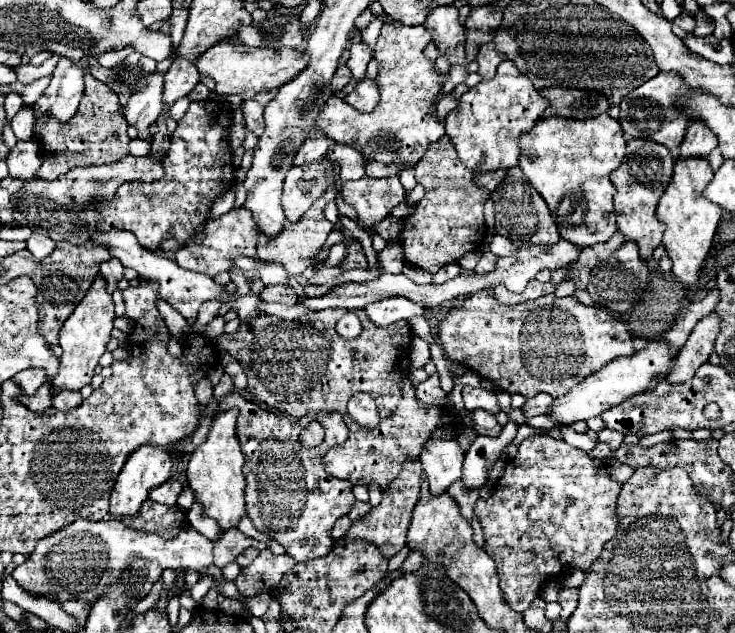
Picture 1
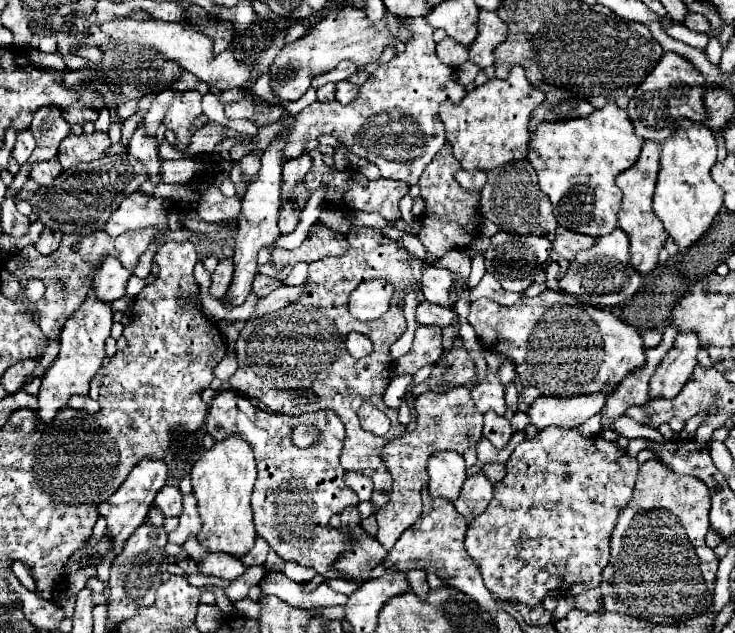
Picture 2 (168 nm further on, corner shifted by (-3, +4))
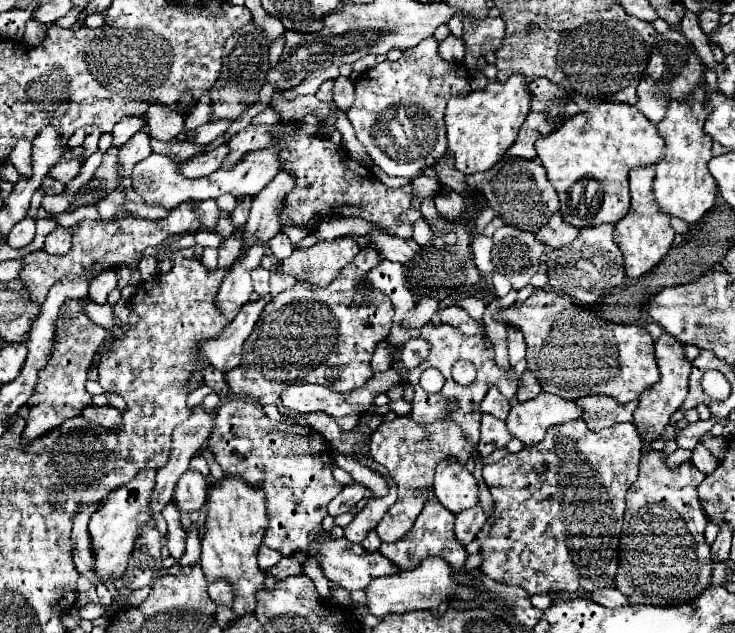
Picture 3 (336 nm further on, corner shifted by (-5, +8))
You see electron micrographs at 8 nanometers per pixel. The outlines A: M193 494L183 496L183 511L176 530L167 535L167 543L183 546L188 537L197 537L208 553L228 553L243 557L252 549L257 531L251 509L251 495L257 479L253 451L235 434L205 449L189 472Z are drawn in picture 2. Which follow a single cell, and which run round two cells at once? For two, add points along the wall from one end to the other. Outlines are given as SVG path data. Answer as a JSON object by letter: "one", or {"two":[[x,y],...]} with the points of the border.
{"A":{"two":[[193,493],[200,520],[200,530],[197,537]]}}

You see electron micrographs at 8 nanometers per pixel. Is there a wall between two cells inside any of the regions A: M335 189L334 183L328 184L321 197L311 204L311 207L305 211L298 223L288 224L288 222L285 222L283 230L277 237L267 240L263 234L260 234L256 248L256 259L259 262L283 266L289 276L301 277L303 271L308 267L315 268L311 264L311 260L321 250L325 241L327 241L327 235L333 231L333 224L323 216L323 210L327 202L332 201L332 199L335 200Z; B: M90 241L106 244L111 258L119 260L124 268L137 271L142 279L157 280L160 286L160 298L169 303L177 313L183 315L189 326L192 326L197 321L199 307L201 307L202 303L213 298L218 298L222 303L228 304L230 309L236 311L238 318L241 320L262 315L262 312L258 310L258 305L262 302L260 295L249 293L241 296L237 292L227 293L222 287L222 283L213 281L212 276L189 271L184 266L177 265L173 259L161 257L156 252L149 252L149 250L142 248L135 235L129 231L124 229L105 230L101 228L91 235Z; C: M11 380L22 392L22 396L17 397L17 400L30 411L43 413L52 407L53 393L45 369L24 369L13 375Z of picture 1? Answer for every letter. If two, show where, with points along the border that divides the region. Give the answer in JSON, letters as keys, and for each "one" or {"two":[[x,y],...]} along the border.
{"A":"one","B":"one","C":{"two":[[48,381],[44,382],[32,394],[22,394]]}}

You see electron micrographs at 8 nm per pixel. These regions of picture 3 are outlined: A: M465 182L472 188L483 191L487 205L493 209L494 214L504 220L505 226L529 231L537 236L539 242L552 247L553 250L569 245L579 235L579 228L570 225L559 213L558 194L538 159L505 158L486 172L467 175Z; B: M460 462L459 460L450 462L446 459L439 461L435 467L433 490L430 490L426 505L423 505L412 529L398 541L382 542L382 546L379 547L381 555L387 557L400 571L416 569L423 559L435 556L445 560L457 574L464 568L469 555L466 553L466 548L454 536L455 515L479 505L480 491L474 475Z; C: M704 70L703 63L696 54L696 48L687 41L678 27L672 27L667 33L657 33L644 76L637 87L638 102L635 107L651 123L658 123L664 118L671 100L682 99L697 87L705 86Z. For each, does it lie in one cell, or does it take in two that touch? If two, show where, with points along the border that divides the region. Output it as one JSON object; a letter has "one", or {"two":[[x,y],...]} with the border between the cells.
{"A":{"two":[[558,212],[546,224],[534,233]]},"B":{"two":[[433,490],[437,500],[454,516]]},"C":"one"}

